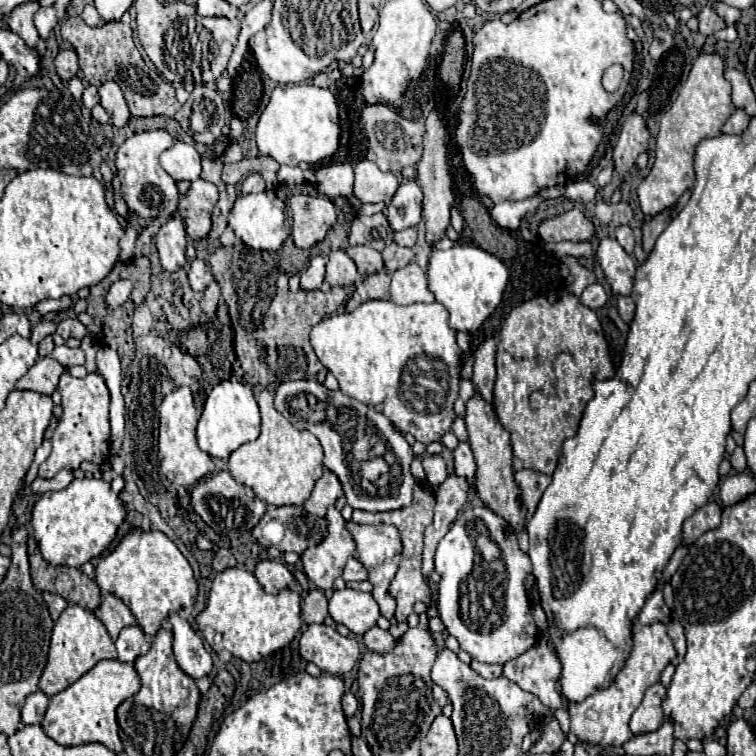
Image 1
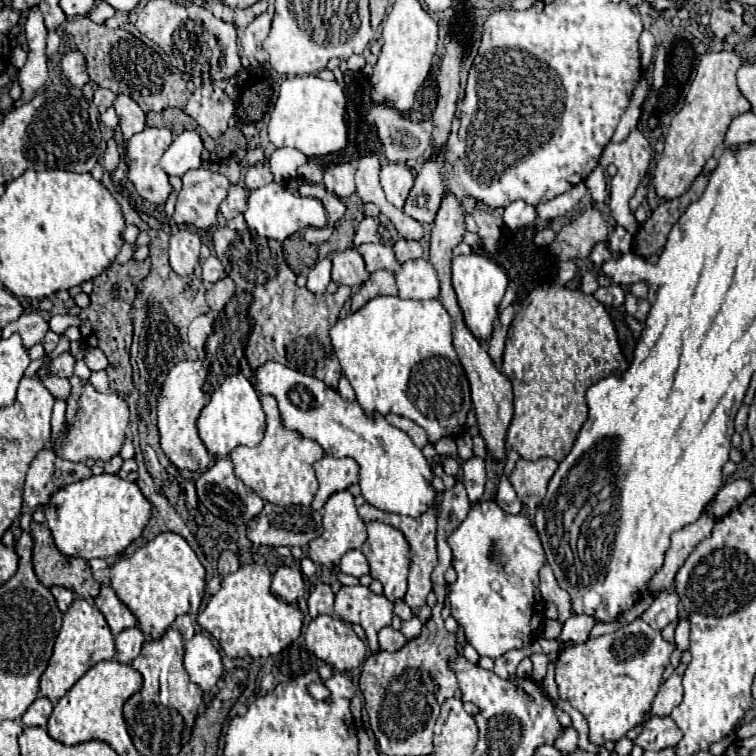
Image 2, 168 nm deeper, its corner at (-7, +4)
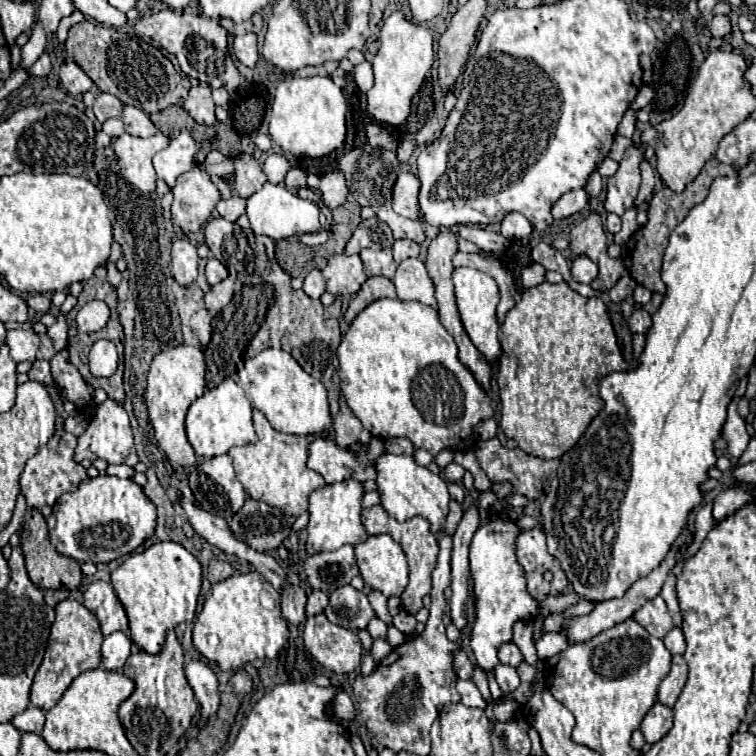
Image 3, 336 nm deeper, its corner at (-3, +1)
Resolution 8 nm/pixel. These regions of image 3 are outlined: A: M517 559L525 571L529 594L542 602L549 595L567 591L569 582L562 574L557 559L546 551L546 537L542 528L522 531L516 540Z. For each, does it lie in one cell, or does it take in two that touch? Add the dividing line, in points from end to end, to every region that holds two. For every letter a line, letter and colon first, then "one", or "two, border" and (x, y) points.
A: one

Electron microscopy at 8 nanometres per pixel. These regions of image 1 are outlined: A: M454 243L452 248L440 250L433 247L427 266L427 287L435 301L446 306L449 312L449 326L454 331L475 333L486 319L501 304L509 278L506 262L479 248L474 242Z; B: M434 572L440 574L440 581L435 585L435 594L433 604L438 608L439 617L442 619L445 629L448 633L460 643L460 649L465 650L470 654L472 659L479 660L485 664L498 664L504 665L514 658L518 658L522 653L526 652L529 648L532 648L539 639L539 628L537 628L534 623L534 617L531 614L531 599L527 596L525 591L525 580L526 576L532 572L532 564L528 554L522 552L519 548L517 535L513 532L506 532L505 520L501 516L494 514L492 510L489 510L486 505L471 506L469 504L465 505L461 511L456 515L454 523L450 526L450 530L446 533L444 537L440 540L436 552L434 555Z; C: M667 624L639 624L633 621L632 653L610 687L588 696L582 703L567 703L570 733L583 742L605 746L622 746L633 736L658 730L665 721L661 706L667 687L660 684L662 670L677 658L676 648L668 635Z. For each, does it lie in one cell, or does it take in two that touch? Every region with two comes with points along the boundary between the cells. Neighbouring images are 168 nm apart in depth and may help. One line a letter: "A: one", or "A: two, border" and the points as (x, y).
A: one
B: one
C: two, border (658, 683), (653, 683), (643, 693), (640, 703), (631, 714), (628, 729), (632, 734)

